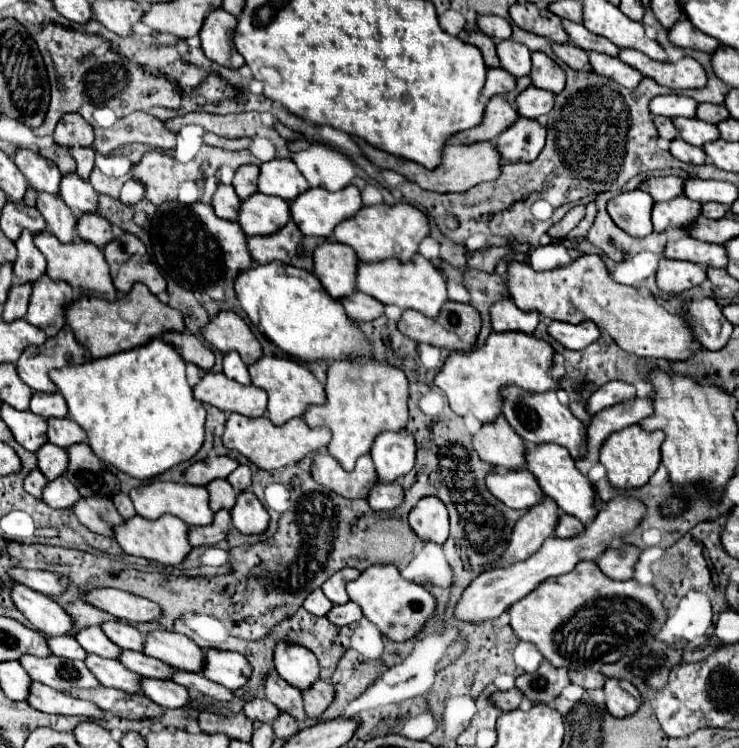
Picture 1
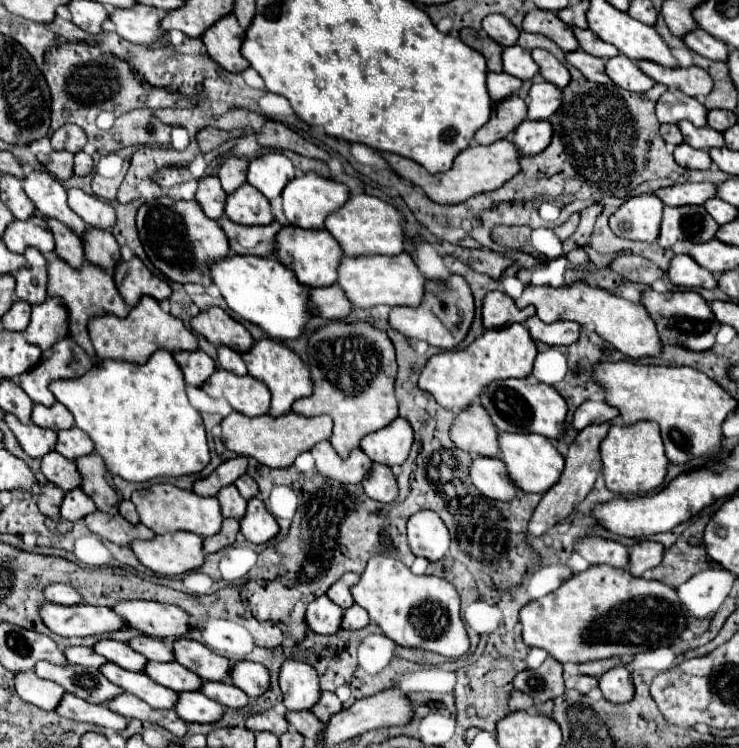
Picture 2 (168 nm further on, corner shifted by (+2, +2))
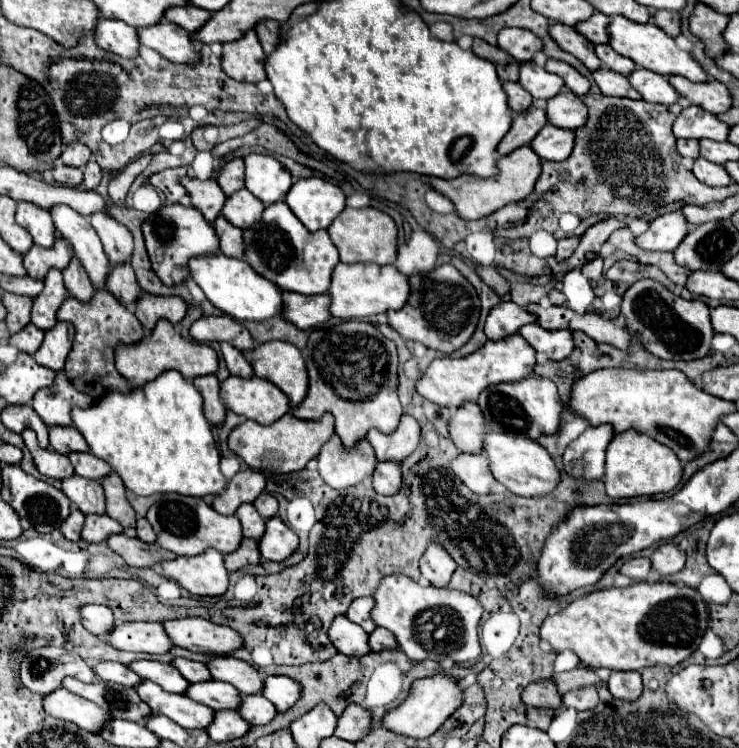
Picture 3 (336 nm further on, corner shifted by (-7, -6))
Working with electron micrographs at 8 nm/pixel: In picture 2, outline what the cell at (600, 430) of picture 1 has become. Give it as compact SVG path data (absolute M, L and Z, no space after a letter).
M603 423L603 425L591 425L591 427L585 427L577 437L575 441L571 443L569 447L569 453L565 457L565 469L559 477L559 483L555 487L551 487L541 503L537 505L531 521L529 521L529 531L531 535L543 535L547 529L551 529L555 523L559 523L561 519L565 519L573 507L583 501L587 497L587 493L593 489L593 483L601 471L601 457L599 457L599 443L603 441L603 437L607 435L607 429L609 429L609 423Z

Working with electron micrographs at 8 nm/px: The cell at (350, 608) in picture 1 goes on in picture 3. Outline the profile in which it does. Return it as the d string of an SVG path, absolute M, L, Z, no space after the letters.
M376 627L376 629L368 635L368 645L370 645L372 651L392 649L392 647L396 647L396 639L394 639L392 633L388 633L384 627Z

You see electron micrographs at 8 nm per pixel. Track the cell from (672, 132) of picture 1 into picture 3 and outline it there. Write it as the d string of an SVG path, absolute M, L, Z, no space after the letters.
M676 139L676 149L682 157L690 157L696 159L700 155L698 151L698 141L696 139Z

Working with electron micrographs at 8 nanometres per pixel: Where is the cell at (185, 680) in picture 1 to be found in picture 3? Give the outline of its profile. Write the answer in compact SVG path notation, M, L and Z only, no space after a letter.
M260 693L256 695L244 695L240 699L240 705L236 709L250 725L266 725L276 717L276 709L272 703L268 703Z

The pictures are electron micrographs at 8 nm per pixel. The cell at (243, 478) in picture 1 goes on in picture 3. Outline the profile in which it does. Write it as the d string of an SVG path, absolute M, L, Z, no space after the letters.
M266 491L262 495L258 495L258 501L254 501L254 507L256 507L256 511L264 519L268 519L268 517L272 517L272 515L278 513L278 501L270 493L266 493Z

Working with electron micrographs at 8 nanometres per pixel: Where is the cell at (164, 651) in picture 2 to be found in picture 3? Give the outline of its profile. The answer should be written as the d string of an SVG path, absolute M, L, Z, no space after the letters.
M174 657L172 667L176 667L180 671L180 675L184 679L188 679L190 683L210 681L210 673L208 673L204 663L196 663L196 661L190 661L190 659L184 659L184 657Z

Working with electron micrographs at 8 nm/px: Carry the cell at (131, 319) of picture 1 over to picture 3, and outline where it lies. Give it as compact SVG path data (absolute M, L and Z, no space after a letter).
M160 319L156 323L156 327L152 329L152 333L146 335L142 341L136 341L136 343L130 343L130 345L120 345L116 349L116 369L132 385L144 385L144 381L152 381L168 369L180 371L186 379L216 373L218 359L216 359L216 353L210 345L206 345L206 343L196 343L194 345L192 341L186 341L182 335L178 335L174 331L174 325L170 321Z

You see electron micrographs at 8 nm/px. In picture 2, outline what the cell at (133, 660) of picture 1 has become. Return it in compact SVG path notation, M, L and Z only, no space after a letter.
M149 661L145 667L145 675L149 675L159 685L165 685L177 693L199 691L199 685L203 685L203 679L199 679L197 673L185 669L183 665L179 665L175 661L171 661L171 663Z

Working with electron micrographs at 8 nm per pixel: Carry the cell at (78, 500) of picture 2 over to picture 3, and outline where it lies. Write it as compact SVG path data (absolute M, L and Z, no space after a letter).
M96 513L86 515L84 527L82 527L82 539L84 541L102 543L112 533L122 533L122 527L118 521L114 521L108 515L96 515Z

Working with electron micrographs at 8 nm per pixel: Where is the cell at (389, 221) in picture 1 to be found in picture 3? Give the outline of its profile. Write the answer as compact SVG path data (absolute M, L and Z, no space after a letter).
M346 207L328 227L328 233L340 253L340 261L344 263L380 263L388 265L396 261L398 253L398 227L394 219L378 209L364 207L352 209Z

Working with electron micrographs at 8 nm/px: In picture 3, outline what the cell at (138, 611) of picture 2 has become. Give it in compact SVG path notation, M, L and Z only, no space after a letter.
M186 617L186 619L160 621L160 625L174 645L190 651L228 655L230 651L242 647L242 639L236 631L232 631L230 627L216 625L208 619Z

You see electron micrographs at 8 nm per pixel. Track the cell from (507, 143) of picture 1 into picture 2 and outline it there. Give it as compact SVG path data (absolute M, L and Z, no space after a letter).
M523 121L515 133L513 143L521 151L521 155L537 155L551 143L551 123L549 121Z

